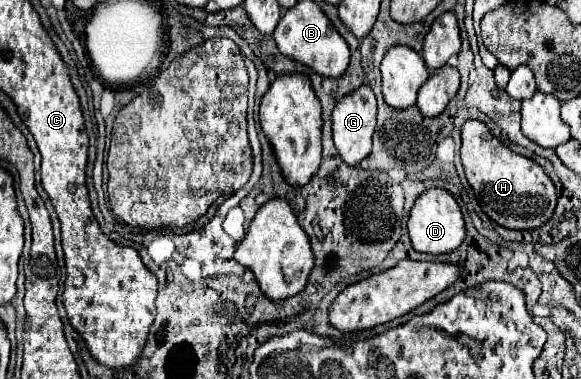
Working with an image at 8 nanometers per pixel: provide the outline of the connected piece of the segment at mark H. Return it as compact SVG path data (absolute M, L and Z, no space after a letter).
M466 120L462 126L462 166L482 210L500 226L512 230L534 230L552 216L556 206L556 188L542 166L530 158L514 154L496 136L492 136L488 126L480 120Z

